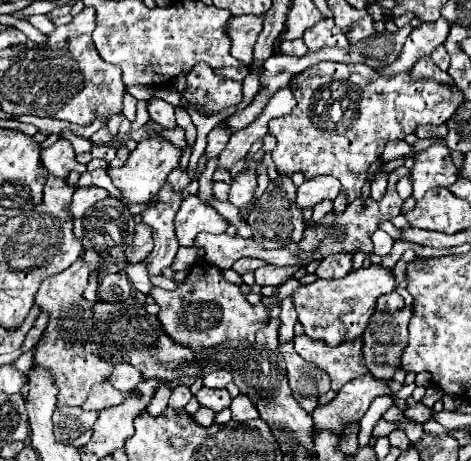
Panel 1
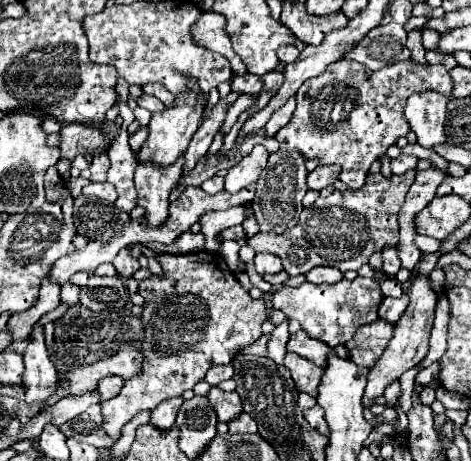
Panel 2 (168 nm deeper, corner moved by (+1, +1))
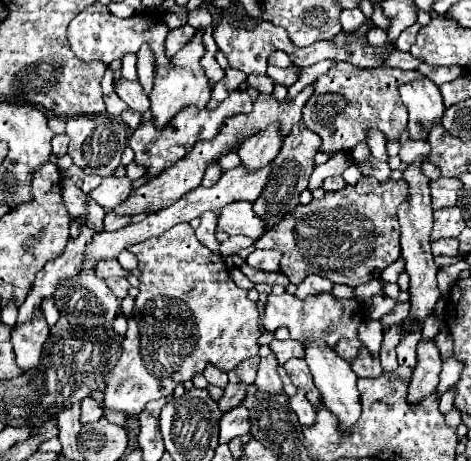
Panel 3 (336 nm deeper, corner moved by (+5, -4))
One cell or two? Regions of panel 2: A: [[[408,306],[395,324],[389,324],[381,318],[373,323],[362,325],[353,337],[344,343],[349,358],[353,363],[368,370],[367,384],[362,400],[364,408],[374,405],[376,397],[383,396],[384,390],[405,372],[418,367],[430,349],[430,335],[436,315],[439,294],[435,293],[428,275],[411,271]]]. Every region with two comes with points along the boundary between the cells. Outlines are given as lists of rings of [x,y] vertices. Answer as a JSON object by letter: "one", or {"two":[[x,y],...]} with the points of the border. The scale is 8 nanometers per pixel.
{"A":{"two":[[395,324],[390,339],[369,370]]}}

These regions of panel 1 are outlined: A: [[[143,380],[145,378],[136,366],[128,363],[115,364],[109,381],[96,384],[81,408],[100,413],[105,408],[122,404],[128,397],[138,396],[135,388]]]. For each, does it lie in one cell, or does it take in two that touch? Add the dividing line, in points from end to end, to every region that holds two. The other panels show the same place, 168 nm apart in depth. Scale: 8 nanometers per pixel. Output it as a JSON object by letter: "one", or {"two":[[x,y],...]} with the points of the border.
{"A":{"two":[[108,382],[120,391],[134,389]]}}

